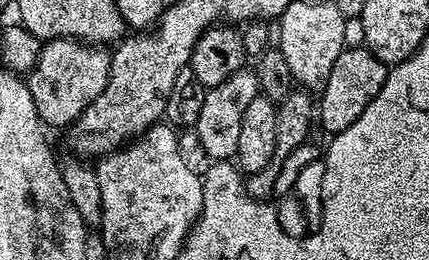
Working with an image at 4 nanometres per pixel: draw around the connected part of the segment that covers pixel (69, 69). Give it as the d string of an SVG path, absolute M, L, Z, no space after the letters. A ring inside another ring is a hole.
M51 39L42 46L38 53L37 63L28 72L27 82L31 89L31 97L35 101L35 109L39 113L41 122L53 127L68 128L78 117L103 93L109 80L112 58L104 46L94 45L76 39Z

